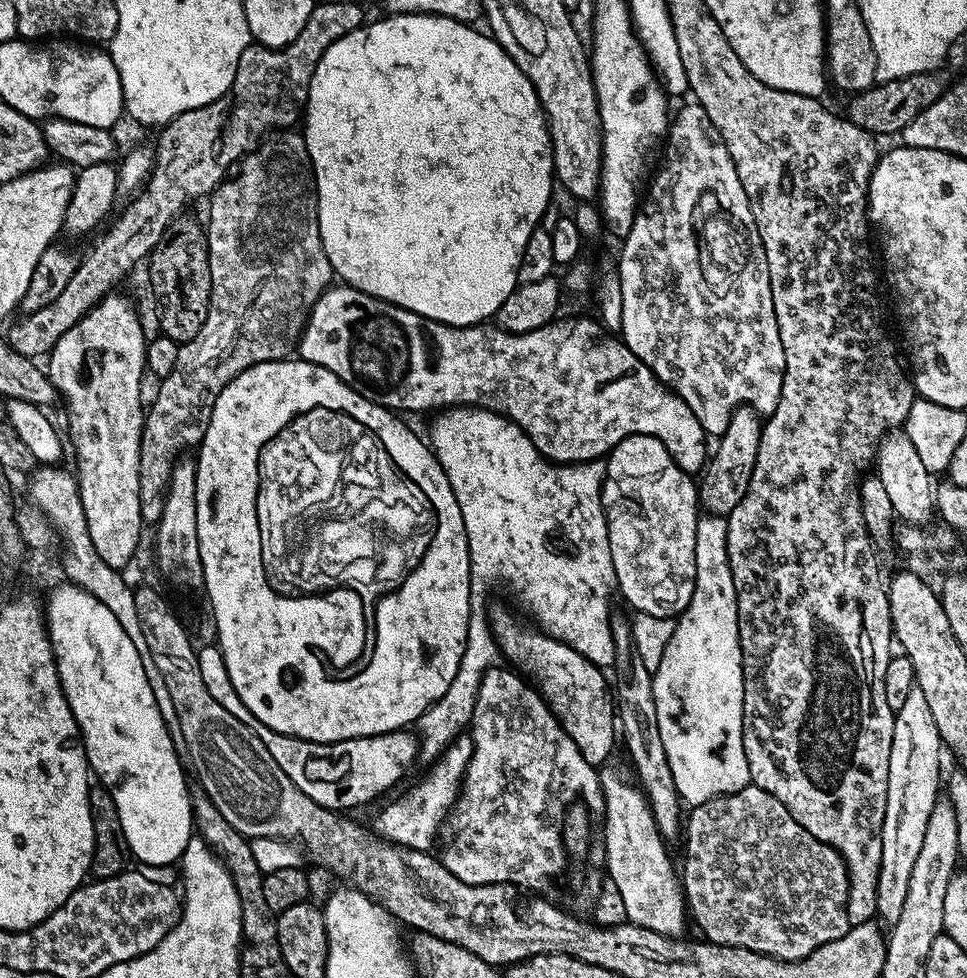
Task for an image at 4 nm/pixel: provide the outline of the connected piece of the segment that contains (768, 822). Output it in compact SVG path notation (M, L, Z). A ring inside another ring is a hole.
M749 786L729 796L710 798L689 812L682 832L683 839L688 839L684 844L682 887L691 923L693 920L700 927L703 939L712 944L742 946L779 960L801 960L818 946L848 932L848 871L844 859L804 829L778 798Z

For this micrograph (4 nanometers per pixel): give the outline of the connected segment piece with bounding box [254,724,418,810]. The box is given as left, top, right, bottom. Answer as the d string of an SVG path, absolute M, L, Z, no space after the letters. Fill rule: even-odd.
M256 724L254 730L258 738L262 738L262 746L270 750L270 758L282 766L290 782L294 782L306 798L314 798L318 806L333 810L348 810L344 808L370 803L375 796L382 795L387 788L398 783L404 768L418 760L418 740L408 730L387 732L381 736L359 736L337 744L300 740L297 736L270 730L265 724Z

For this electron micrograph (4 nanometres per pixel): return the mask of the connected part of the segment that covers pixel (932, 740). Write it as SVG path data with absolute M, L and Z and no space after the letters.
M912 688L902 710L896 712L894 738L890 746L890 778L886 790L886 818L882 822L882 866L878 874L876 906L876 916L887 922L895 922L898 914L902 914L902 902L906 900L906 889L910 886L910 873L922 850L926 822L930 822L930 810L942 792L940 752L942 741L938 734L938 722L934 722L922 690Z

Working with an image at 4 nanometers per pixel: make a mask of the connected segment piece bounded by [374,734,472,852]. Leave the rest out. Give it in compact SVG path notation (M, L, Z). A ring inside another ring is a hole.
M461 734L451 746L431 765L432 768L409 792L392 800L376 816L375 835L398 844L402 848L416 848L420 852L429 851L436 840L436 827L441 827L451 807L456 803L464 771L472 757L471 735Z

